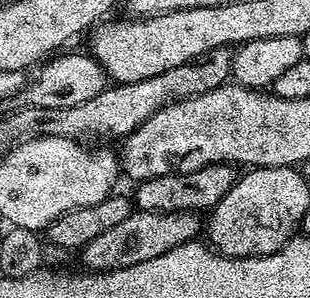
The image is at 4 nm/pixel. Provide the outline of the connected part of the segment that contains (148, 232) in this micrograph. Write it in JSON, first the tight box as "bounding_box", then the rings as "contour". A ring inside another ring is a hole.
{"bounding_box":[78,210,202,272],"contour":[[[136,210],[126,220],[121,220],[116,227],[102,232],[95,240],[90,240],[84,249],[79,251],[78,258],[85,262],[87,269],[92,272],[102,270],[117,270],[130,268],[134,264],[142,264],[142,260],[154,260],[154,256],[162,256],[170,252],[170,248],[178,248],[187,242],[197,241],[202,234],[202,218],[199,213],[183,210],[159,214]]]}

